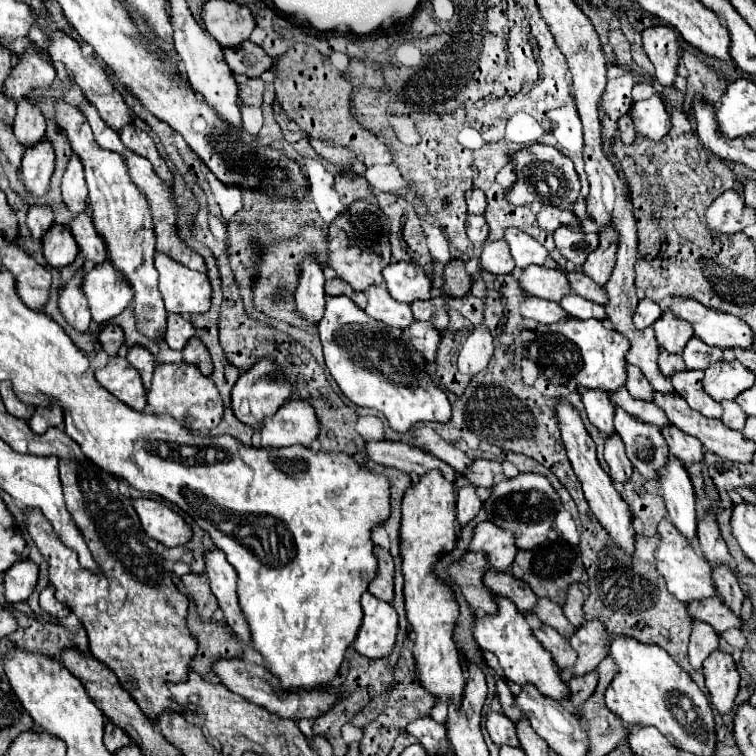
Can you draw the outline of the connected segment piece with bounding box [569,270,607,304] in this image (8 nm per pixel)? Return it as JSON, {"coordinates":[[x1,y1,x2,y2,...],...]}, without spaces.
{"coordinates":[[577,270,569,272,569,284,571,284,573,294,579,294,579,296,591,300,591,302,597,302,597,304,607,302,605,290,601,286,597,286,593,280,589,280,587,276,583,276,581,272,577,272]]}

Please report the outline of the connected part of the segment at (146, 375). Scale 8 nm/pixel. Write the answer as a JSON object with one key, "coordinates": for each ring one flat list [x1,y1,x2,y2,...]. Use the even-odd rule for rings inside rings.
{"coordinates":[[133,346,127,352,127,362,133,368,137,368,137,372,141,374,141,380,143,380,143,386,145,386,145,392,147,392,149,386,151,386,151,376,153,376,153,368,155,368,153,354,149,350,145,350,143,346]]}

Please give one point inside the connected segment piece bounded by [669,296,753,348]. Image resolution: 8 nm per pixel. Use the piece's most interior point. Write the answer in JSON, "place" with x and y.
{"place":[715,328]}

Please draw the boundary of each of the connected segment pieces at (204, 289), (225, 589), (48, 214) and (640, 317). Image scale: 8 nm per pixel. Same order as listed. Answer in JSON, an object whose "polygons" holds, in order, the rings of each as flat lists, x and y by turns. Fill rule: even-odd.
{"polygons":[[[155,254,153,262,159,272,159,292,167,312,195,314,209,310,211,284,207,274,189,270,165,254]],[[219,548,207,550,203,554,205,558,205,576,209,580,211,592,215,594,219,608,223,610,227,626,245,642,249,642,249,626,241,614,239,602,237,602,237,574,235,568,225,560,225,554]],[[31,206,29,208,27,226,35,240,41,240,45,236,45,232,49,230,49,224,53,224,53,212,49,206]],[[645,298,645,300,639,302,639,306,637,306,637,310,635,310,633,324,635,324,639,330,643,330,643,328,651,326,661,314,663,314,663,312,661,312,659,304,653,302,653,300,649,300,649,298]]]}

